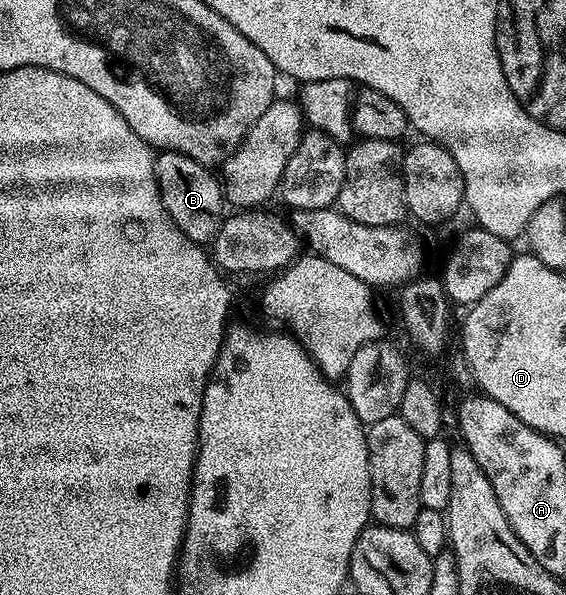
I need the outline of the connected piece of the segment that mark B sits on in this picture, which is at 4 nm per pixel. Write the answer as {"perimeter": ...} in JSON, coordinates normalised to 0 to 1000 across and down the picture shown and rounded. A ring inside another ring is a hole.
{"perimeter":[[[288,254],[274,266],[274,299],[292,355],[299,355],[306,375],[313,375],[334,402],[355,413],[378,407],[398,370],[394,314],[389,299],[373,291],[378,289],[367,279],[348,274],[348,267],[325,257]]]}

